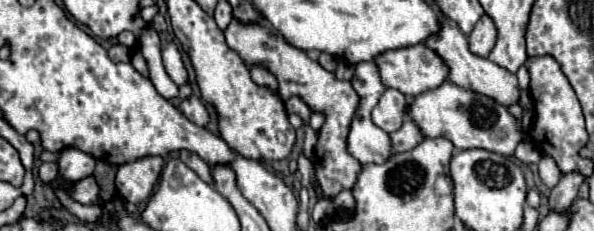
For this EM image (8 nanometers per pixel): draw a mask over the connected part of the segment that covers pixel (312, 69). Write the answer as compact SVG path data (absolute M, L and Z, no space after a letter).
M232 20L230 26L224 30L224 36L226 44L234 52L238 52L248 66L260 64L278 78L280 84L278 94L284 100L288 100L290 96L300 96L310 106L312 112L322 112L326 116L326 122L318 132L318 144L314 150L316 178L326 198L334 198L342 190L350 190L358 178L358 170L362 168L362 164L356 158L350 158L346 150L346 134L350 130L350 122L358 106L358 94L354 92L352 84L336 80L332 72L324 70L318 62L310 60L302 50L294 48L282 36L278 36L276 30L268 26L266 20L262 20L262 26L244 26L238 20Z

